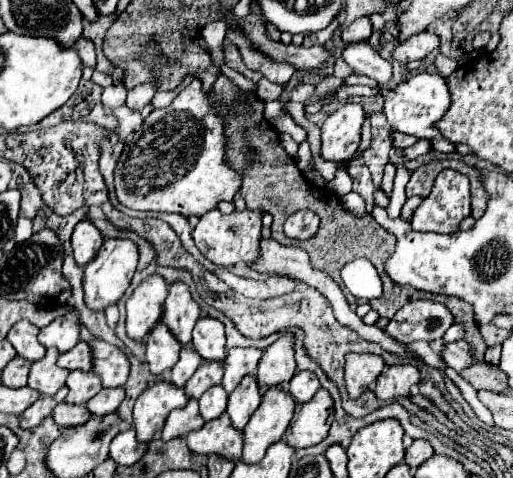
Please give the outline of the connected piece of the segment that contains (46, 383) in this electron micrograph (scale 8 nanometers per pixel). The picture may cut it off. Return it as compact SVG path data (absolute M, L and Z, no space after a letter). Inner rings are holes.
M47 348L45 358L33 362L27 386L35 388L47 396L53 396L61 386L65 386L69 370L59 368L57 358L59 358L59 352L55 348Z

